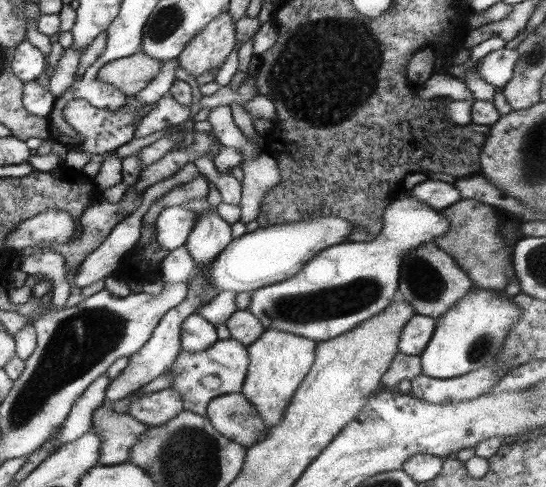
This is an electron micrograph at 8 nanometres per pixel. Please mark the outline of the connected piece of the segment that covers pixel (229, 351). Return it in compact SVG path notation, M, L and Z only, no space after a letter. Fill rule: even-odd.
M228 338L218 340L209 346L208 349L199 351L199 353L187 353L187 351L183 350L178 353L178 356L175 357L172 364L168 367L168 371L174 377L170 379L168 388L179 394L184 411L206 417L206 408L211 398L227 393L240 393L248 364L248 353L246 347L241 345L241 343ZM207 377L219 379L219 385L213 387L213 389L207 389L205 387Z

